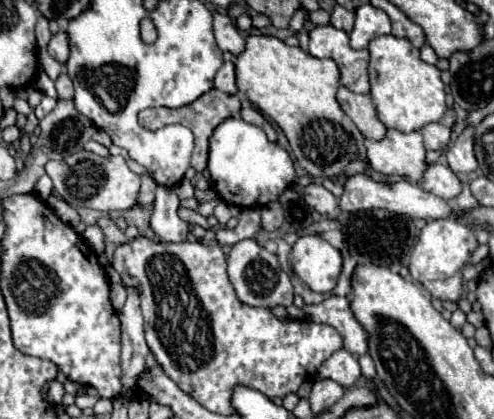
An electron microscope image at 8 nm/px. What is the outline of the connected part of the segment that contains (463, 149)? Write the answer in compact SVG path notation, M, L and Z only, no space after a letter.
M467 127L449 147L447 163L457 175L473 173L477 169L477 159L473 155L473 127Z

